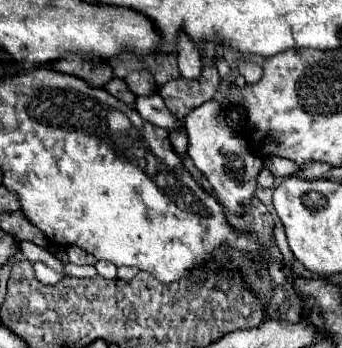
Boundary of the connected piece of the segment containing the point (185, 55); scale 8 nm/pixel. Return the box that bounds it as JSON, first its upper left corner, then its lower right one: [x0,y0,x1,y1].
[178,35,202,79]

